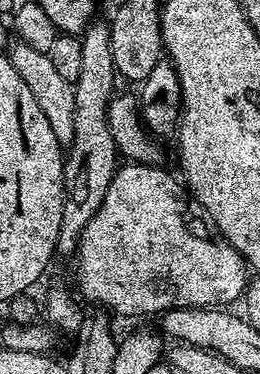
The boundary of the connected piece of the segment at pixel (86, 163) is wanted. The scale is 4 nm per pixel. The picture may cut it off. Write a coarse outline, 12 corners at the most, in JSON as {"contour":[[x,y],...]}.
{"contour":[[109,23],[80,39],[59,253],[77,249],[120,164]]}

